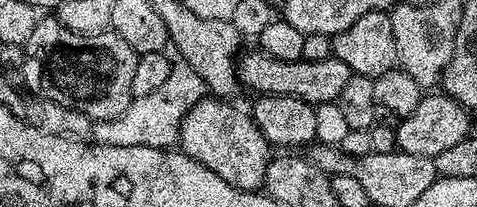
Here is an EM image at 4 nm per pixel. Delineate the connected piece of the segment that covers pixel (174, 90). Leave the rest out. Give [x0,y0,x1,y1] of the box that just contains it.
[92,75,207,149]

